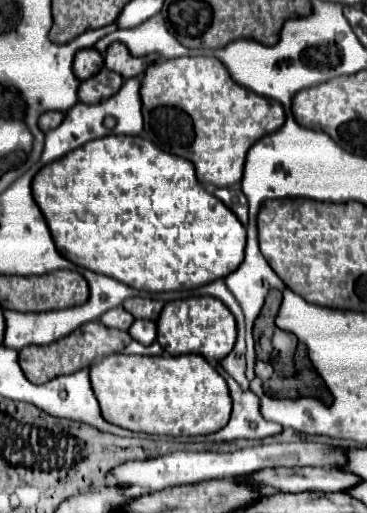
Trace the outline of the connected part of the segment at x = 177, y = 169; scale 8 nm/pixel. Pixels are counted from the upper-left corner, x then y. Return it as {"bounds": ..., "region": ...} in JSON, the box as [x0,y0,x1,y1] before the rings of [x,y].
{"bounds":[32,134,246,292],"region":[[[110,134],[110,136],[92,140],[92,142],[84,144],[84,146],[80,146],[80,148],[72,150],[64,158],[46,164],[34,176],[34,180],[32,180],[32,194],[34,194],[36,204],[40,206],[46,222],[48,222],[48,228],[52,232],[52,238],[54,238],[54,244],[56,244],[58,252],[66,260],[70,260],[70,262],[74,262],[74,264],[78,264],[82,268],[88,268],[92,272],[106,274],[106,276],[110,276],[110,278],[114,278],[114,280],[118,280],[122,284],[130,284],[130,288],[136,288],[136,290],[170,292],[170,290],[180,290],[182,286],[198,288],[198,286],[214,282],[218,278],[226,278],[244,260],[246,228],[240,224],[236,214],[232,210],[228,210],[216,196],[208,194],[200,186],[200,182],[196,178],[196,172],[194,172],[194,164],[190,164],[188,160],[182,160],[180,156],[174,156],[174,154],[168,154],[168,152],[160,150],[158,146],[154,146],[154,142],[144,140],[140,136],[116,136],[116,134]]]}

